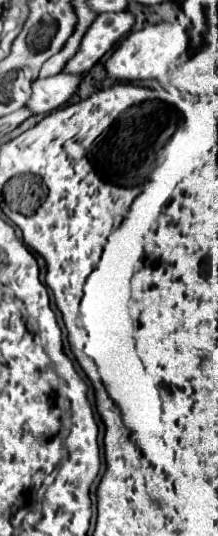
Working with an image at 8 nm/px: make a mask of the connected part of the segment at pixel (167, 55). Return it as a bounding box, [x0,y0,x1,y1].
[106,22,186,82]

